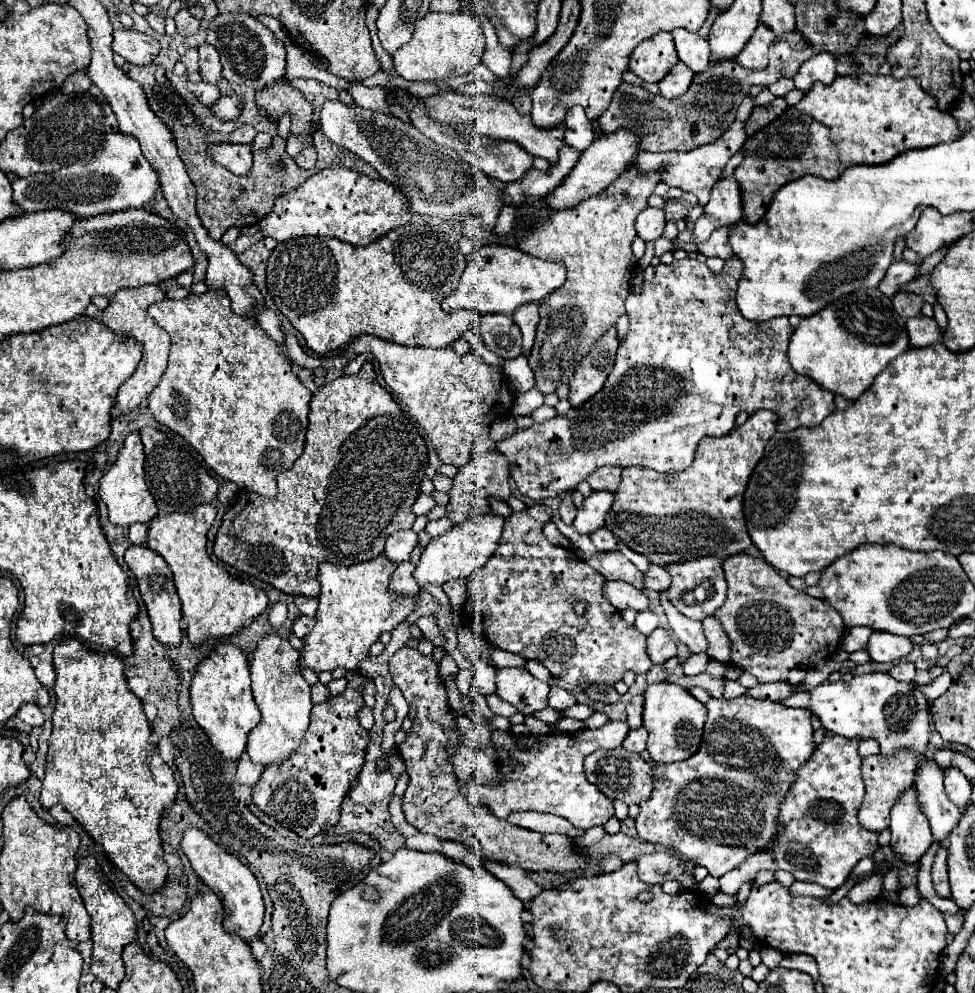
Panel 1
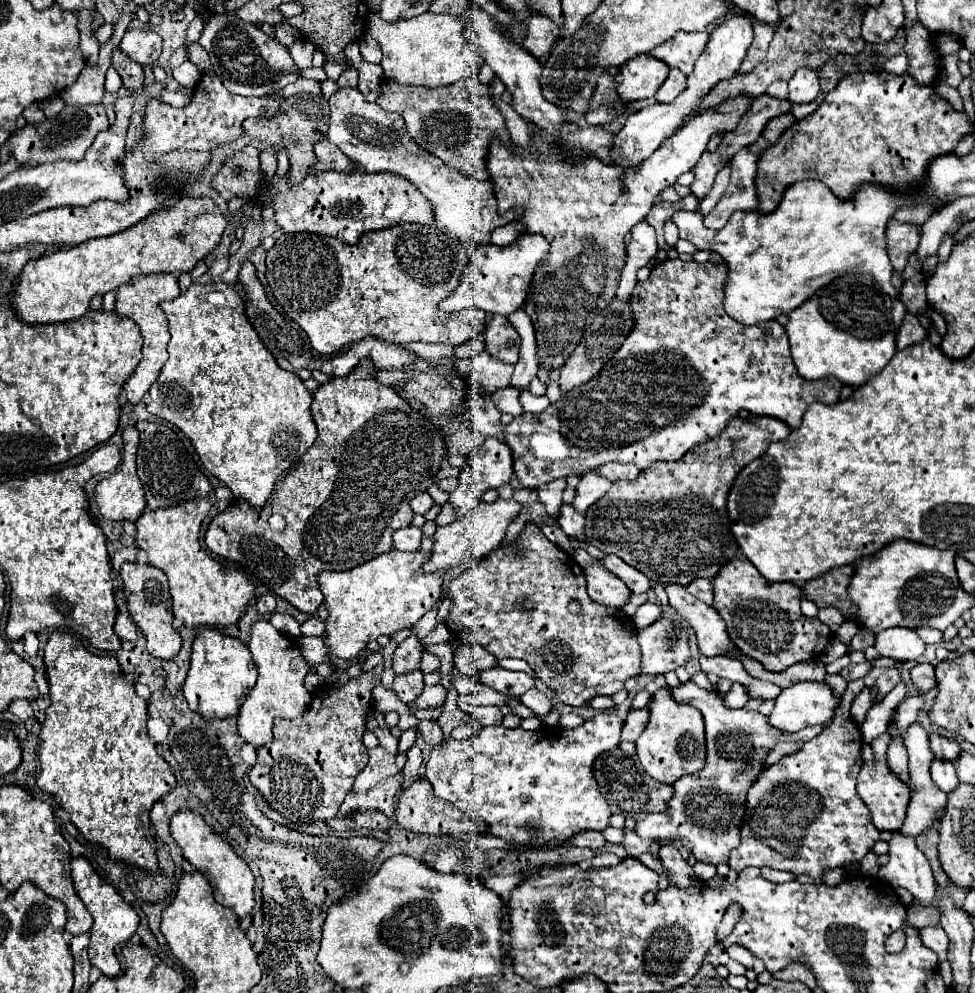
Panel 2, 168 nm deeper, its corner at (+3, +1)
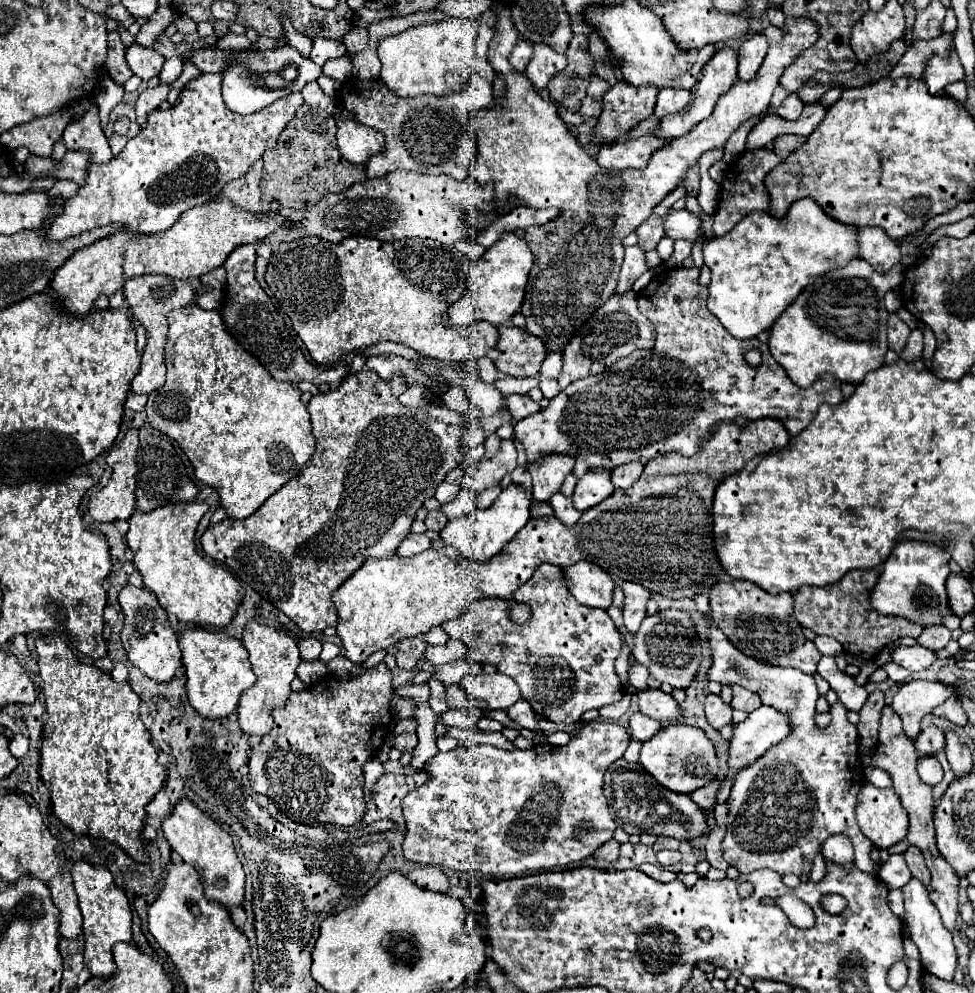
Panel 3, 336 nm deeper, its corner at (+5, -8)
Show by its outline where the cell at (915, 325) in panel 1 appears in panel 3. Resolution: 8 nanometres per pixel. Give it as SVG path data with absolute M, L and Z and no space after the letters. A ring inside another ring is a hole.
M891 314L889 324L887 324L887 342L889 342L889 348L891 348L893 352L901 354L901 350L903 350L905 344L907 344L909 334L911 334L909 326L907 326L897 314Z

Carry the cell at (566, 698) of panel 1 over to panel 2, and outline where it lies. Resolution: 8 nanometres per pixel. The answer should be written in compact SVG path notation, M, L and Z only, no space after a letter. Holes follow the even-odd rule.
M529 689L525 695L521 695L521 703L527 705L529 709L533 709L535 715L539 715L539 717L547 715L553 709L551 699L545 693L537 691L537 689Z

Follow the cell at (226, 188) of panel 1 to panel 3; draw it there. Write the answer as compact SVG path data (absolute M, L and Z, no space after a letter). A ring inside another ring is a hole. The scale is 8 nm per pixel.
M117 32L107 34L107 60L105 60L105 66L107 66L109 76L117 84L123 84L125 80L129 80L133 76L131 68L125 62L125 48L123 48Z

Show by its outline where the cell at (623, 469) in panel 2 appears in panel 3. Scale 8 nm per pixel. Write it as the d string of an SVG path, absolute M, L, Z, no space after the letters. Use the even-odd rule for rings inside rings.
M627 462L623 466L617 466L613 470L613 486L615 488L631 488L639 480L641 472L643 472L641 462Z

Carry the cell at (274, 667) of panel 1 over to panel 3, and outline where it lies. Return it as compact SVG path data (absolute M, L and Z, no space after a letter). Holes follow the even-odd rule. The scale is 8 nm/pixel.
M251 620L245 624L243 628L243 646L249 650L249 660L251 660L251 668L257 676L257 682L247 688L247 692L243 692L243 698L237 706L237 714L239 714L239 726L245 734L251 736L265 736L271 726L273 726L273 718L271 718L271 710L275 706L283 706L291 694L289 684L293 682L293 678L297 676L295 670L301 664L299 658L299 648L295 644L295 640L273 626L265 626L259 624L257 620Z

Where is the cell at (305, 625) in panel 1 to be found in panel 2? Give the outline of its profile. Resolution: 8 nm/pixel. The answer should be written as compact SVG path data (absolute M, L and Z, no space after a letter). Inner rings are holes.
M311 615L303 625L301 625L301 633L303 635L323 635L325 633L325 623L317 617L317 615Z

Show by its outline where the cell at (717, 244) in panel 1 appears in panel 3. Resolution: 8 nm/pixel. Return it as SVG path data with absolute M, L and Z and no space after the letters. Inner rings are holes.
M679 210L679 212L671 212L665 214L663 218L663 226L665 226L665 234L673 240L689 240L689 242L707 242L707 238L699 238L699 216L687 212L687 210Z

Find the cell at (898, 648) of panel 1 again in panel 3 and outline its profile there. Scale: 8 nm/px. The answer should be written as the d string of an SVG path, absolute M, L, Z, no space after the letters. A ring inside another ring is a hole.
M919 644L899 646L893 652L893 662L907 668L907 670L911 670L911 672L917 672L917 670L929 668L935 662L935 652L929 650L929 648L919 646Z

